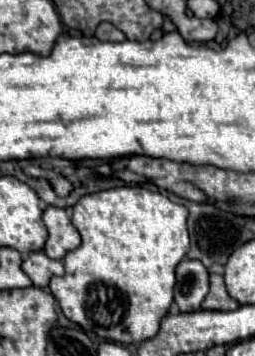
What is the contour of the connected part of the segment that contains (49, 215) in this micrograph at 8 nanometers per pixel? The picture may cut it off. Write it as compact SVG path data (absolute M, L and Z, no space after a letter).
M48 205L42 213L42 219L48 229L48 241L44 245L44 253L50 259L64 259L68 251L80 245L80 233L72 225L64 209Z

